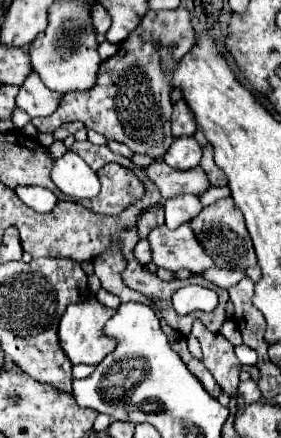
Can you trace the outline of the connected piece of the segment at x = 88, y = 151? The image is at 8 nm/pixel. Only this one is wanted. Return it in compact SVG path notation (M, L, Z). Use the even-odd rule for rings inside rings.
M86 140L86 142L76 142L70 150L76 152L93 170L98 170L100 166L104 166L104 164L108 164L108 162L118 162L118 164L124 164L126 168L128 168L128 166L134 168L134 172L138 172L138 176L144 180L144 174L142 174L144 171L142 171L140 166L134 166L128 158L114 154L108 146L94 146L92 142Z

